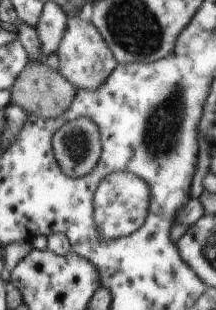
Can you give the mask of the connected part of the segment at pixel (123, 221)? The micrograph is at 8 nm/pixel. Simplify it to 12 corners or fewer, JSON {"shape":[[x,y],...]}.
{"shape":[[129,171],[109,173],[93,197],[107,240],[136,231],[149,189]]}

